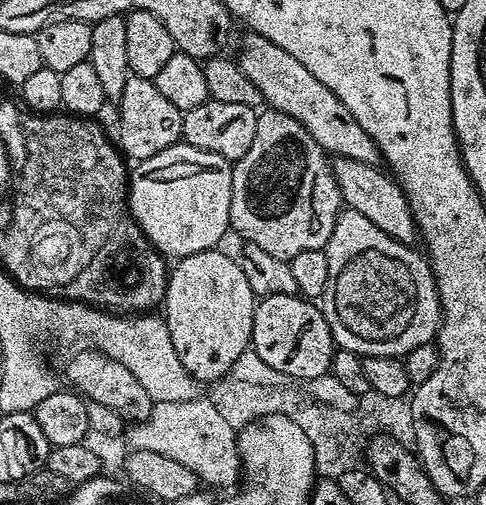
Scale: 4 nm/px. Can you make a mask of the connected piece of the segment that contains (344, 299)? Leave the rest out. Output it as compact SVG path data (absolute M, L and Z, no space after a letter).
M345 208L335 220L331 240L324 248L329 279L323 295L325 319L331 328L334 343L342 350L362 356L391 356L401 358L415 348L433 342L441 327L442 313L437 281L424 253L416 254L413 246L404 246L387 236L383 228L375 228L367 216Z

